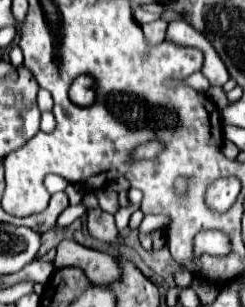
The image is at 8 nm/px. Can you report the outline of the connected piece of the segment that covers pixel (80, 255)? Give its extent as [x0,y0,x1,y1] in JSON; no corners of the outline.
[54,241,120,285]

